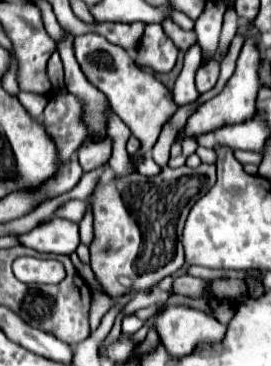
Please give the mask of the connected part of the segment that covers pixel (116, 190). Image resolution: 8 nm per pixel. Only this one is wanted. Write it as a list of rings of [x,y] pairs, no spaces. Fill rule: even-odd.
[[[236,34],[228,53],[221,61],[219,79],[214,88],[187,105],[180,106],[172,116],[168,127],[162,127],[158,137],[158,165],[160,173],[156,177],[144,177],[140,173],[130,173],[122,177],[114,177],[108,183],[98,183],[96,191],[90,195],[94,209],[94,241],[90,245],[90,267],[102,285],[102,291],[112,299],[134,291],[146,291],[160,283],[164,277],[174,275],[184,265],[184,247],[182,247],[182,229],[192,205],[206,195],[216,183],[216,167],[200,165],[196,169],[178,167],[172,169],[168,165],[170,145],[176,141],[174,131],[184,125],[188,117],[202,103],[216,96],[233,75],[236,61],[245,39]],[[130,277],[132,285],[124,283]]]

